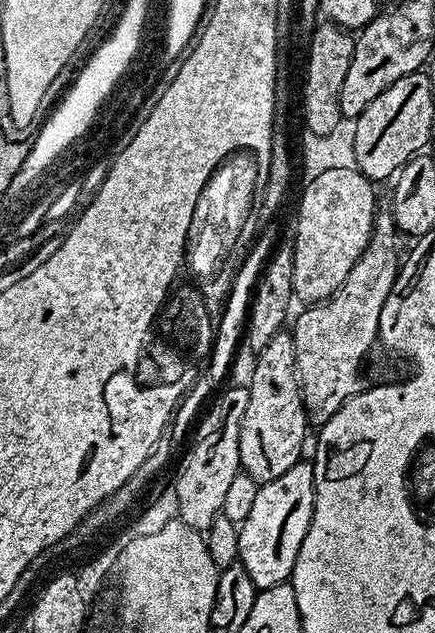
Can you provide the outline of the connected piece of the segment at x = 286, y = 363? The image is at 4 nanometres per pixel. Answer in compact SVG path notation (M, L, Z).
M280 330L254 359L251 384L246 385L249 402L245 406L245 418L241 418L239 466L261 485L281 478L289 466L300 463L309 421L295 373L295 347L290 331Z

